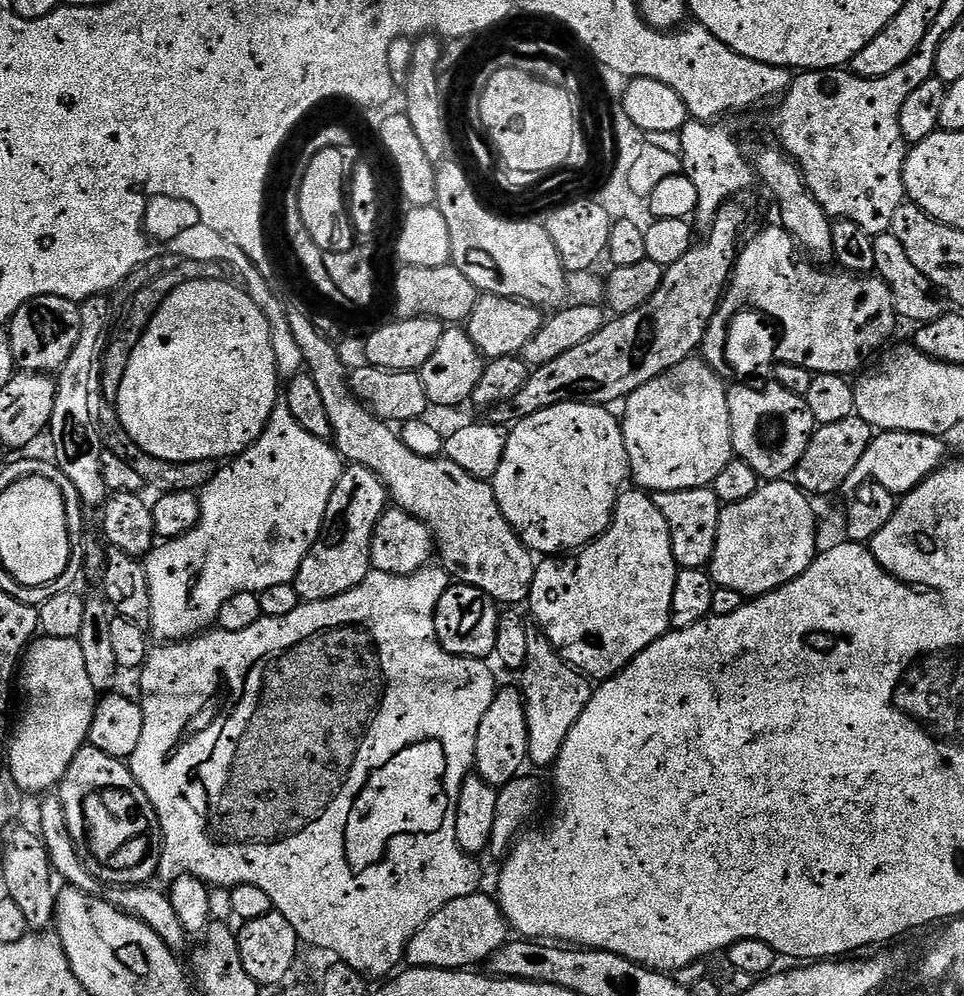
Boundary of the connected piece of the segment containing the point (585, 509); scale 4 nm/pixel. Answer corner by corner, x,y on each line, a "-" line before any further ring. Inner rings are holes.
555,404
511,425
502,466
490,482
498,506
529,552
544,558
568,554
598,539
612,522
616,500
629,475
621,421
599,404

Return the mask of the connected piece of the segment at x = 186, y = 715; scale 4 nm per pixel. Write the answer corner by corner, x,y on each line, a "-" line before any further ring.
429,566
429,567
426,567
426,568
420,568
420,569
418,569
418,570
417,570
417,572
412,572
412,573
411,573
411,574
410,574
410,575
408,575
408,576
395,576
395,575
394,575
394,574
386,574
386,573
385,573
385,572
378,572
378,571
375,571
375,570
373,570
373,571
371,571
371,572
369,572
369,573
368,573
368,576
367,576
367,578
365,578
365,580
363,580
363,581
362,581
362,582
361,582
361,583
360,583
360,584
359,584
359,585
358,585
358,586
354,586
354,587
353,587
353,588
351,588
351,589
350,589
350,590
346,590
346,594
338,594
338,595
337,595
337,596
335,596
335,597
334,597
334,598
330,598
330,599
329,599
329,600
313,600
313,601
311,601
311,602
302,602
302,603
301,603
301,604
300,604
300,605
299,605
299,606
298,606
298,610
293,610
293,611
292,611
292,613
290,613
290,614
286,614
286,618
270,618
270,617
269,617
269,616
261,616
261,618
260,618
260,620
259,620
259,621
258,621
258,622
254,622
254,626
250,626
250,630
238,630
238,631
237,631
237,632
221,632
221,631
219,631
219,630
208,630
208,631
205,631
205,632
204,632
204,633
203,633
203,634
201,634
201,635
198,635
198,636
194,636
194,637
191,637
191,638
189,638
189,639
186,639
186,640
182,640
182,641
179,641
179,642
164,642
164,643
161,643
161,644
160,644
160,645
159,645
159,646
156,646
156,647
160,647
160,648
156,648
156,647
153,647
153,648
152,648
152,649
151,649
151,651
149,651
149,654
148,654
148,660
147,660
147,661
146,661
146,662
145,662
145,663
144,663
144,666
143,666
143,668
141,668
141,669
139,669
139,672
138,672
138,676
140,676
140,696
139,696
139,695
138,695
138,703
139,703
139,706
140,706
140,709
141,709
141,710
142,710
142,714
143,714
143,715
144,715
144,729
143,729
143,730
142,730
142,742
141,742
141,743
140,743
140,745
139,745
139,746
138,746
138,750
134,750
134,754
133,754
133,755
132,755
132,756
131,756
131,757
130,757
130,767
131,767
131,769
132,769
132,773
133,773
133,774
134,774
134,778
135,778
135,779
136,779
136,781
137,781
137,782
138,782
138,786
142,786
142,790
146,790
146,798
150,798
150,799
151,799
151,800
152,800
152,805
153,805
153,806
154,806
154,810
155,810
155,811
156,811
156,813
157,813
157,814
158,814
158,818
159,818
159,819
160,819
160,829
161,829
161,830
163,830
163,831
164,831
164,849
162,849
162,850
161,850
161,851
160,851
160,870
159,870
159,873
158,873
158,876
159,876
159,879
161,879
161,878
162,878
162,879
164,879
164,880
165,880
165,882
171,882
171,881
174,881
174,880
176,880
176,879
178,879
178,878
179,878
179,877
180,877
180,876
182,876
182,875
185,875
185,874
187,874
187,875
189,875
189,876
197,876
197,877
198,877
198,879
199,879
199,880
202,880
202,881
204,881
204,883
205,883
205,884
207,884
207,885
209,885
209,886
213,886
213,885
216,885
216,886
218,886
218,887
224,887
224,888
229,888
229,889
233,889
233,888
237,888
237,887
238,887
238,886
239,886
239,885
240,885
240,884
249,884
249,885
250,885
250,886
258,886
258,890
263,890
263,891
264,891
264,893
265,893
265,894
267,894
267,895
268,895
268,896
269,896
269,897
270,897
270,902
271,902
271,903
272,903
272,906
273,906
273,909
275,909
275,911
278,911
278,912
280,912
280,913
282,913
282,914
283,914
283,916
284,916
284,917
285,917
285,918
286,918
286,922
290,922
290,926
294,926
294,930
295,930
295,931
296,931
296,933
297,933
297,934
298,934
298,935
299,935
299,936
300,936
300,938
301,938
301,941
303,941
303,943
304,943
304,944
305,944
305,945
308,945
308,944
313,944
313,946
314,946
314,947
316,947
316,948
321,948
321,950
322,950
322,951
324,951
324,952
333,952
333,954
334,954
334,955
336,955
336,956
333,956
333,957
335,957
335,959
336,959
336,960
337,960
337,961
340,961
340,962
343,962
343,963
346,963
346,964
349,964
349,965
350,965
350,967
352,967
352,968
353,968
353,969
354,969
354,970
358,970
358,971
359,971
359,972
360,972
360,973
361,973
361,974
363,974
363,975
364,975
364,977
366,977
366,978
373,978
373,977
372,977
372,976
384,976
384,977
380,977
380,978
388,978
388,977
391,977
391,976
392,976
392,975
393,975
393,973
395,973
395,972
396,972
396,971
397,971
397,969
399,969
399,968
400,968
400,967
401,967
401,965
400,965
400,966
399,966
399,964
402,964
402,961
403,961
403,960
404,960
404,952
405,952
405,950
406,950
406,949
407,949
407,948
408,948
408,943
409,943
409,942
410,942
410,938
414,938
414,934
418,934
418,930
419,930
419,929
420,929
420,927
421,927
421,926
423,926
423,925
424,925
424,923
426,923
426,921
427,921
427,920
429,920
429,918
430,918
430,917
432,917
432,916
433,916
433,915
434,915
434,914
438,914
438,910
442,910
442,906
446,906
446,902
454,902
454,898
466,898
466,897
467,897
467,896
473,896
473,895
474,895
474,894
475,894
475,892
479,892
479,891
481,891
481,888
482,888
482,885
480,885
480,868
479,868
479,866
478,866
478,865
476,865
476,864
475,864
475,862
474,862
474,861
472,861
472,860
475,860
475,859
473,859
473,857
472,857
472,856
471,856
471,855
469,855
469,853
467,853
467,852
463,852
463,850
462,850
462,849
461,849
461,848
460,848
460,847
459,847
459,846
458,846
458,830
457,830
457,829
456,829
456,827
457,827
457,826
458,826
458,794
462,794
462,782
463,782
463,781
464,781
464,780
465,780
465,779
466,779
466,778
467,778
467,776
469,776
469,774
470,774
470,773
471,773
471,772
472,772
472,771
473,771
473,768
474,768
474,765
475,765
475,762
476,762
476,739
477,739
477,738
478,738
478,726
482,726
482,717
484,717
484,716
485,716
485,714
486,714
486,710
490,710
490,702
494,702
494,698
495,698
495,697
496,697
496,694
497,694
497,691
498,691
498,683
497,683
497,684
496,684
496,680
495,680
495,678
494,678
494,677
492,677
492,672
491,672
491,670
490,670
490,669
488,669
488,668
487,668
487,666
486,666
486,665
487,665
487,663
485,663
485,661
484,661
484,660
471,660
471,659
470,659
470,658
466,658
466,657
465,657
465,656
455,656
455,655
454,655
454,654
450,654
450,653
449,653
449,652
447,652
447,651
446,651
446,649
445,649
445,648
444,648
444,647
443,647
443,646
441,646
441,645
440,645
440,643
439,643
439,642
438,642
438,638
437,638
437,637
436,637
436,607
437,607
437,606
438,606
438,602
439,602
439,601
440,601
440,599
441,599
441,598
442,598
442,594
446,594
446,590
447,590
447,589
448,589
448,585
449,585
449,583
450,583
450,577
449,577
449,575
448,575
448,573
447,573
447,571
445,571
445,569
444,569
444,568
443,568
443,567
440,567
440,566
437,566
437,568
435,568
435,566

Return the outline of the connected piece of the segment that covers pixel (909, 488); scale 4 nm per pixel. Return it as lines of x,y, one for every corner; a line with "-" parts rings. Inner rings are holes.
881,431
873,435
870,446
866,446
866,454
862,454
858,466
854,466
854,474
846,478
844,488
855,490
864,484
874,483
886,486
886,490
897,494
910,493
945,463
944,443
941,437
927,436
924,433

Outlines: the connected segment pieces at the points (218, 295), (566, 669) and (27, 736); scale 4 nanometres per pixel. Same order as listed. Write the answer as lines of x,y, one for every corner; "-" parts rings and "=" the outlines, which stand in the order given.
227,279
220,281
192,281
186,282
185,285
178,286
173,293
170,293
169,297
166,298
164,302
161,304
161,308
157,310
157,312
153,315
152,320
149,323
148,328
141,336
141,340
137,342
136,348
133,350
133,353
130,354
130,362
126,367
125,378
122,379
121,389
118,390
118,396
114,401
114,405
116,407
117,413
119,414
122,422
122,426
126,428
126,430
130,434
130,438
134,440
146,452
146,454
152,455
154,458
158,460
165,460
168,463
194,463
194,462
202,462
203,460
213,460
215,462
224,462
233,456
239,456
241,452
245,452
246,449
257,440
262,434
262,430
266,425
268,425
268,419
270,418
270,414
272,411
276,409
278,406
279,398
282,396
282,388
280,392
280,383
282,383
282,377
279,372
276,371
276,359
274,358
274,342
270,342
270,322
266,322
266,314
262,314
262,310
260,309
255,302
253,302
247,294
247,291
243,287
235,288
234,285
230,284
=
529,626
526,638
530,642
530,654
522,669
522,691
528,723
528,758
533,765
536,763
538,767
544,768
547,764
548,767
555,765
562,750
562,742
566,742
566,734
570,734
582,710
586,710
594,688
589,677
576,671
556,653
539,628
=
45,635
33,639
18,668
18,692
24,695
24,709
10,732
6,768
24,793
44,794
59,785
70,762
88,744
94,718
98,693
86,675
79,639

